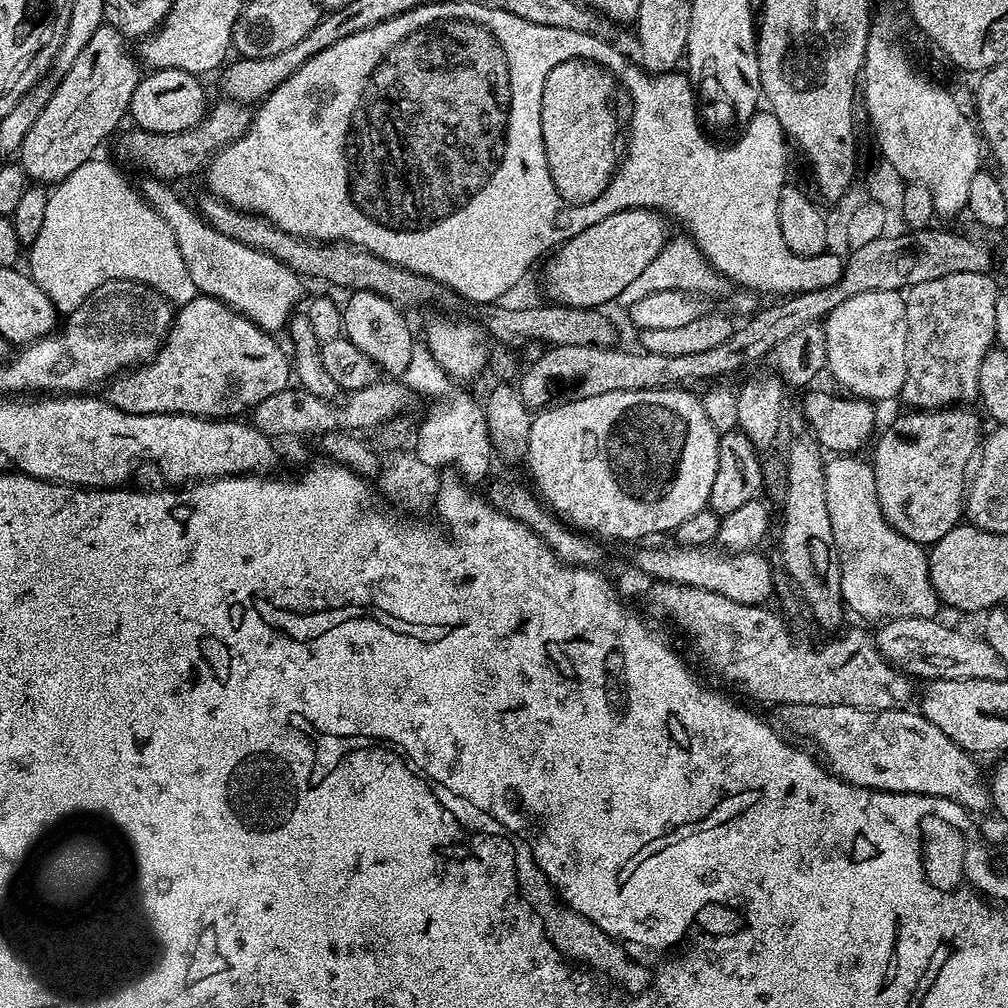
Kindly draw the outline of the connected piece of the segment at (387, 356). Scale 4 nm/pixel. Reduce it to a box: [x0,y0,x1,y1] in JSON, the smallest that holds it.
[343,291,414,378]

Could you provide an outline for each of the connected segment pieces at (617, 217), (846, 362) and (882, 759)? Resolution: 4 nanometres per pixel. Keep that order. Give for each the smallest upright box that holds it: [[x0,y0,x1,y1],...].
[[544,208,670,310],[824,292,908,400],[775,704,990,813]]

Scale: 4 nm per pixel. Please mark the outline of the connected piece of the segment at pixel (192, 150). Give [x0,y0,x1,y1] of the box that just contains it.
[116,102,249,182]

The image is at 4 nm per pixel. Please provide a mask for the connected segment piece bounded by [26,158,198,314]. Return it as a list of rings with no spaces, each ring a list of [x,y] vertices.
[[[93,158],[78,166],[74,174],[48,192],[46,218],[38,238],[27,249],[26,265],[32,281],[54,302],[57,311],[67,314],[74,311],[98,286],[111,280],[136,280],[160,292],[174,306],[190,302],[198,294],[186,262],[182,262],[182,250],[174,238],[174,230],[149,206],[139,191],[124,181],[124,176],[112,164],[101,158]]]

